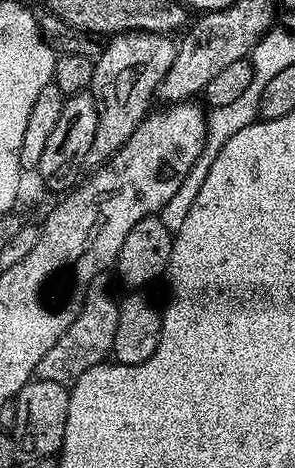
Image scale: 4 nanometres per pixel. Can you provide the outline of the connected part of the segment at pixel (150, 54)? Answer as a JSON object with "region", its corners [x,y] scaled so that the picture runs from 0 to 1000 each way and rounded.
{"region":[[[441,64],[431,73],[390,73],[346,100],[346,113],[332,118],[319,135],[319,160],[302,179],[302,190],[325,214],[325,293],[312,297],[312,318],[292,335],[292,355],[329,359],[349,355],[461,282],[461,274],[495,252],[512,233],[508,216],[525,216],[542,171],[583,145],[583,128],[597,105],[593,92],[556,73],[505,73],[485,64]]]}

